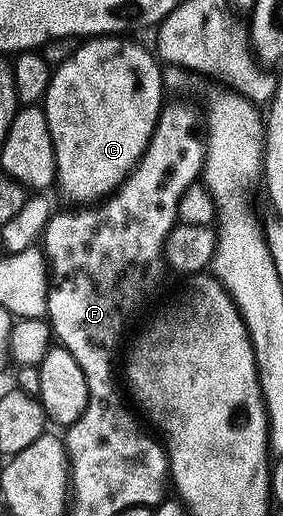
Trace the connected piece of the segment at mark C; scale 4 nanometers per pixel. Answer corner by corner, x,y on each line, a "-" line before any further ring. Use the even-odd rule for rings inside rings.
92,36
81,41
79,48
66,60
66,64
52,71
50,88
46,92
42,109
56,157
55,185
72,204
96,204
115,194
128,179
128,173
138,165
152,139
160,112
166,105
165,79
161,63
151,53
147,54
128,36

